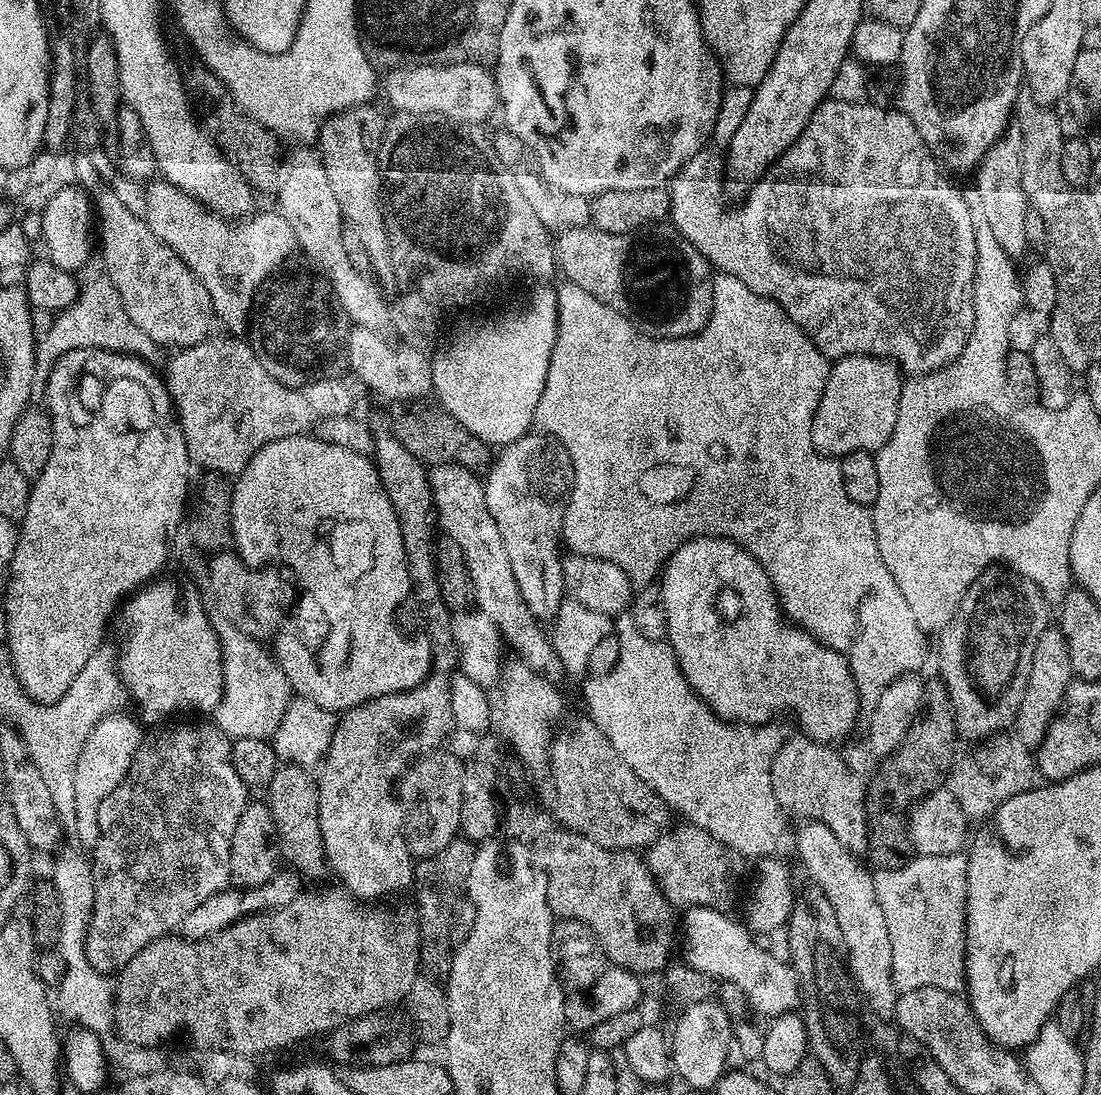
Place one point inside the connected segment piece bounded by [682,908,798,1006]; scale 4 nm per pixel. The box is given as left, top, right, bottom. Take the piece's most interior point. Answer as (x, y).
(716, 945)

